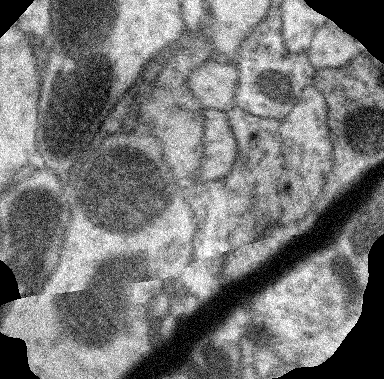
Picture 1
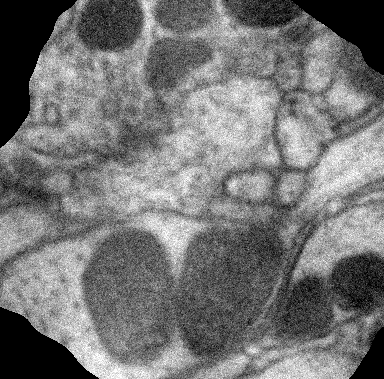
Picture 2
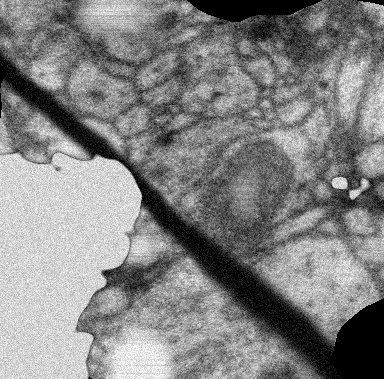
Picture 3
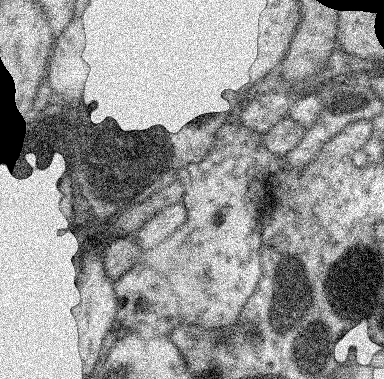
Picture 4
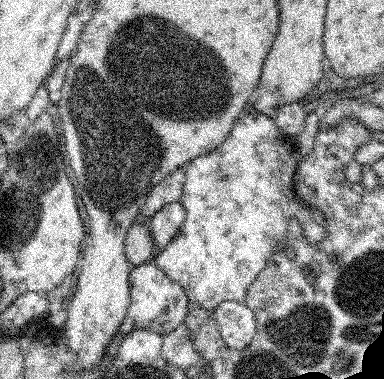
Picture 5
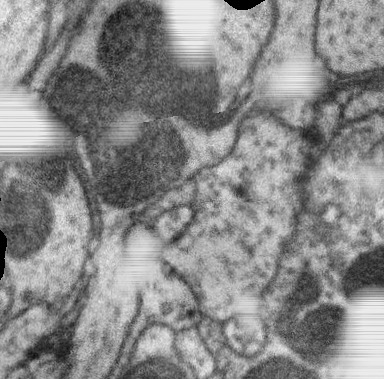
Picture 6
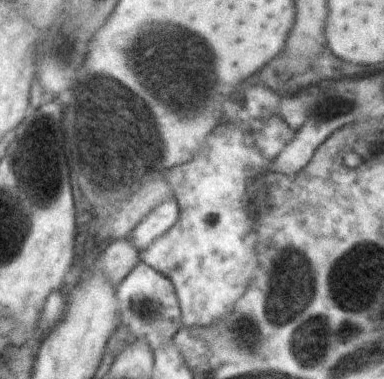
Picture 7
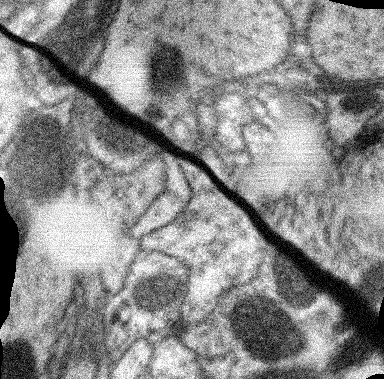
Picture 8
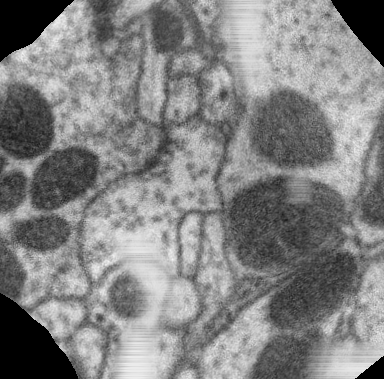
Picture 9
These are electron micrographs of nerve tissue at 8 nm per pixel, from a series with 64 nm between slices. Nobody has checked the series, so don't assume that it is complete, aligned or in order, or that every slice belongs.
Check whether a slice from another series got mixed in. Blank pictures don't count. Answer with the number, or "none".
3

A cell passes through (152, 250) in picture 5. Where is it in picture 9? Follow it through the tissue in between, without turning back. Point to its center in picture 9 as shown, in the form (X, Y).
(183, 303)

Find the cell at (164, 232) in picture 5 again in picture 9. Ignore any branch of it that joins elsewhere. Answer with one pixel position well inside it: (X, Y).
(189, 228)

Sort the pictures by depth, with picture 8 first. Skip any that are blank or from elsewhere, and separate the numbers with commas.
8, 1, 9, 7, 4, 2, 6, 5

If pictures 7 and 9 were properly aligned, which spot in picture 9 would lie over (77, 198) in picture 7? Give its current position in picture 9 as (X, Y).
(257, 290)

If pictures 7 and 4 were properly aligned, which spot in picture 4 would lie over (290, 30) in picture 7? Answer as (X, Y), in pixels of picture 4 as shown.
(297, 31)

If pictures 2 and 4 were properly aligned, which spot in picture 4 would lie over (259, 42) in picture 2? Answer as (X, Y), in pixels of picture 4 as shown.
(241, 360)

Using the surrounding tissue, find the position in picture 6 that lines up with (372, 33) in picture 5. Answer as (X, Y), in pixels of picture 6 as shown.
(363, 38)

